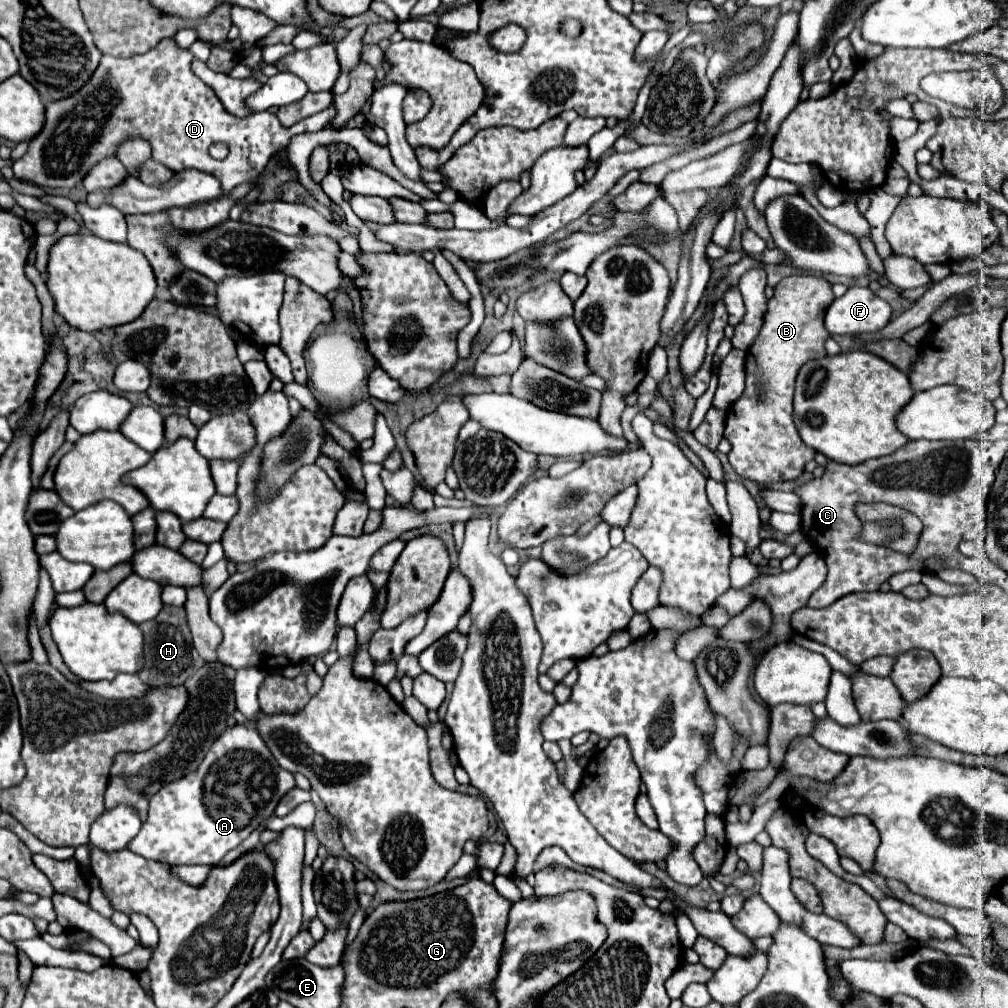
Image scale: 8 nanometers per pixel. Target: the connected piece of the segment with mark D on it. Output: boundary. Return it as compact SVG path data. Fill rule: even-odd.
M171 38L161 40L153 50L133 56L133 58L103 56L99 68L95 70L95 76L75 96L67 100L47 102L45 128L35 140L31 140L27 154L13 164L15 178L21 182L33 182L45 188L57 188L57 186L73 188L77 182L83 180L83 176L99 160L115 154L115 148L119 146L119 142L131 136L143 136L153 146L153 158L165 164L167 168L175 172L185 170L185 168L197 168L201 172L213 174L221 180L223 190L229 192L237 184L257 178L267 166L267 162L279 150L285 150L289 146L293 136L305 134L305 132L317 132L331 120L331 116L335 116L335 108L329 106L327 110L315 116L309 116L291 128L283 128L273 112L259 112L259 114L249 114L245 118L237 118L223 108L213 88L207 86L203 80L199 80L191 72L191 60L193 60L193 54L189 50L179 48ZM215 142L229 144L229 156L225 160L215 160L209 156L209 146Z

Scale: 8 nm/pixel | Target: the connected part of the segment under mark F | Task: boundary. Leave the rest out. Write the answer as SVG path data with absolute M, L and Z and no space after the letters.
M851 286L845 296L835 298L825 314L825 328L831 334L859 334L883 328L891 318L891 306L869 288Z

